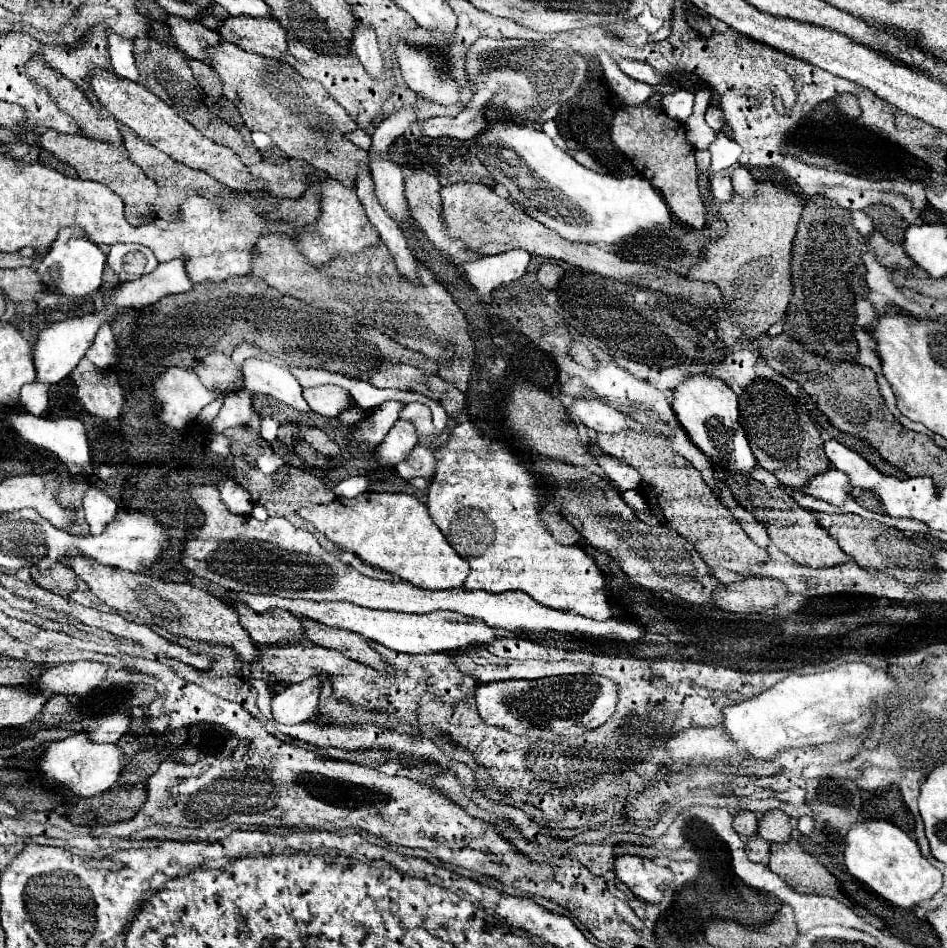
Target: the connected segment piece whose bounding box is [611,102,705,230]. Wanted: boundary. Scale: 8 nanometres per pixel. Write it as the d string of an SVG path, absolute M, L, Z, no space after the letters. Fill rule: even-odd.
M643 102L639 106L625 106L617 110L611 122L611 140L631 160L635 170L663 196L679 222L695 230L703 228L705 214L697 184L699 174L695 166L695 148L685 138L685 124L671 120L661 106L649 106L649 102Z

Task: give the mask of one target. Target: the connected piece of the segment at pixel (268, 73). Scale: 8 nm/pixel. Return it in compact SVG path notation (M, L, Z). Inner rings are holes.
M225 40L205 48L205 54L223 84L223 94L237 106L249 130L265 132L289 158L305 160L313 168L325 170L333 180L353 188L355 166L357 162L369 164L369 154L341 138L341 134L355 130L357 124L319 82L303 78L287 62L245 52Z

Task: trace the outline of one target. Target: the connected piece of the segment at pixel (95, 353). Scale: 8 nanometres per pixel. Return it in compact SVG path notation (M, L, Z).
M109 322L101 324L101 328L97 330L95 344L87 350L87 360L91 360L95 366L99 368L109 368L115 366L119 362L119 346L115 342L115 336L111 332Z

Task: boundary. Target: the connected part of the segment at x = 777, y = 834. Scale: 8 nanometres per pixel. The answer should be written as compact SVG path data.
M769 810L765 814L759 816L759 830L757 834L761 838L765 838L767 842L777 842L777 844L783 844L791 838L791 822L789 822L789 816L781 810Z

